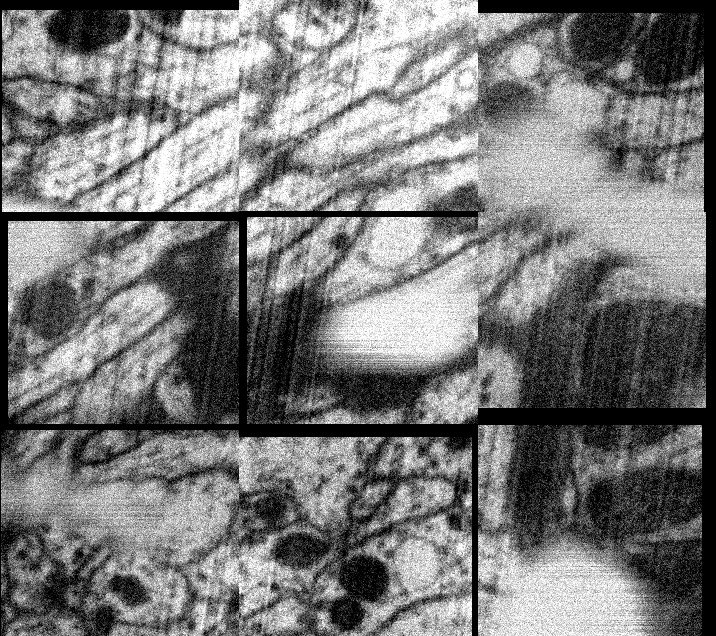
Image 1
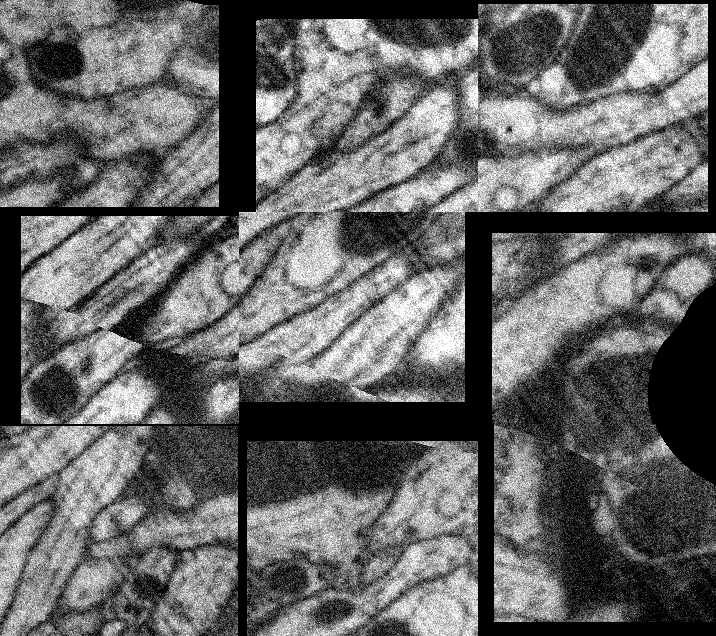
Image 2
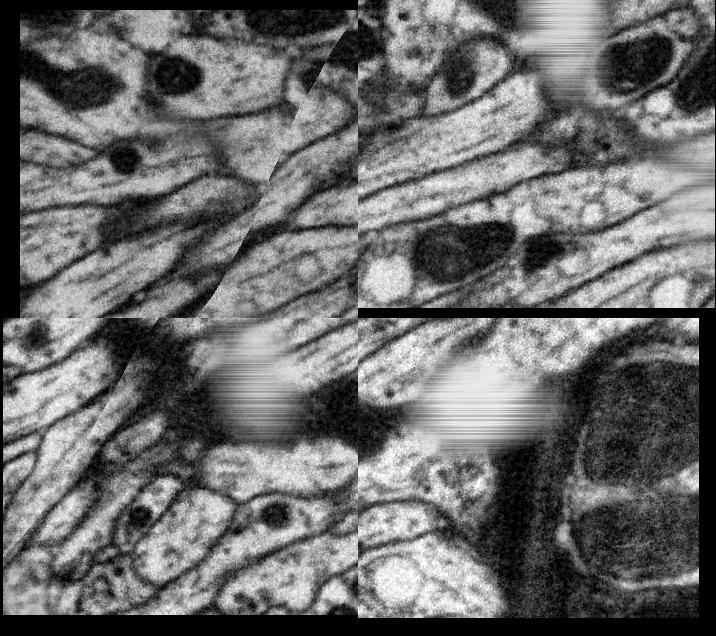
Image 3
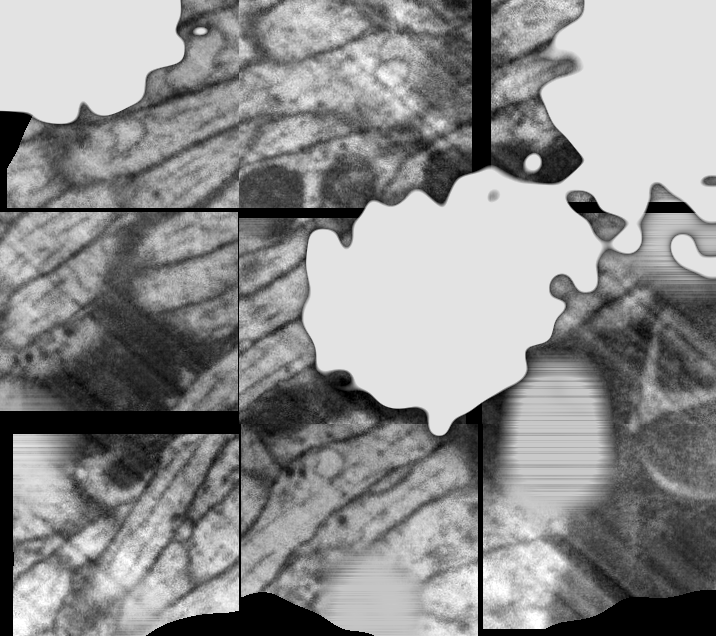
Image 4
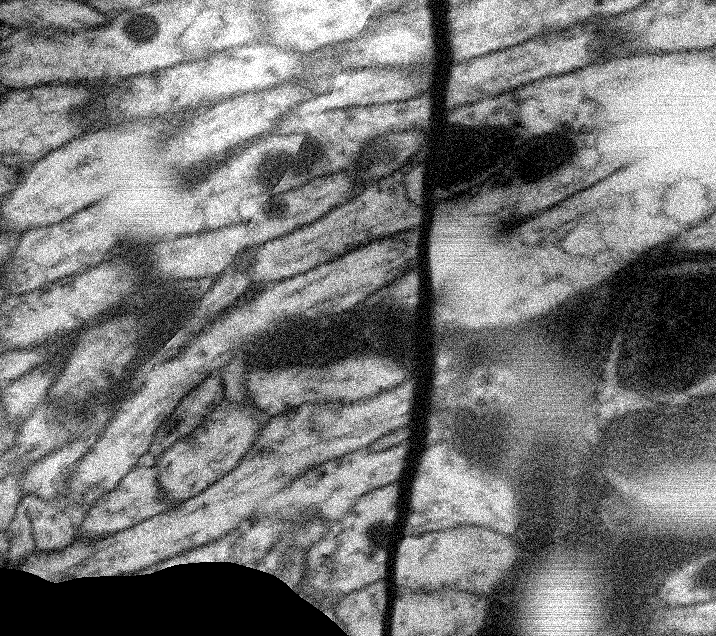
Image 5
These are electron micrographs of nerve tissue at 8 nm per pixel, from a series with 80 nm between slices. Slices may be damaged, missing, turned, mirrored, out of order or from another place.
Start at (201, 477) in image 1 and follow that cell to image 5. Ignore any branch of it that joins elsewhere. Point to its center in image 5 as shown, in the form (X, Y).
(192, 466)

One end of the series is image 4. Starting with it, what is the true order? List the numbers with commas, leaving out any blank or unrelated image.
4, 5, 3, 2, 1

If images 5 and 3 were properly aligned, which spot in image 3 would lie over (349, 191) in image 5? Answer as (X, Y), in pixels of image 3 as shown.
(327, 312)

